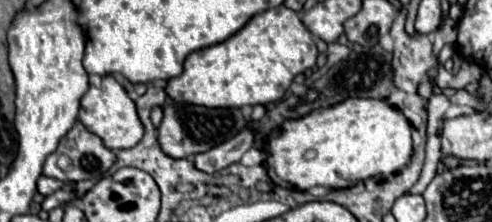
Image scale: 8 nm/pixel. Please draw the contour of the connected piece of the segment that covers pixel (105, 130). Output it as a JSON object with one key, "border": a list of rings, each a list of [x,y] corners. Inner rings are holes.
{"border":[[[104,75],[102,77],[102,85],[98,87],[90,87],[86,91],[86,95],[82,97],[82,105],[80,105],[80,117],[78,117],[84,127],[98,135],[106,147],[110,147],[112,151],[118,151],[118,149],[130,149],[134,147],[142,135],[144,135],[144,127],[142,127],[142,121],[138,117],[138,111],[136,111],[136,105],[134,101],[128,97],[126,89],[114,79],[114,75]]]}

